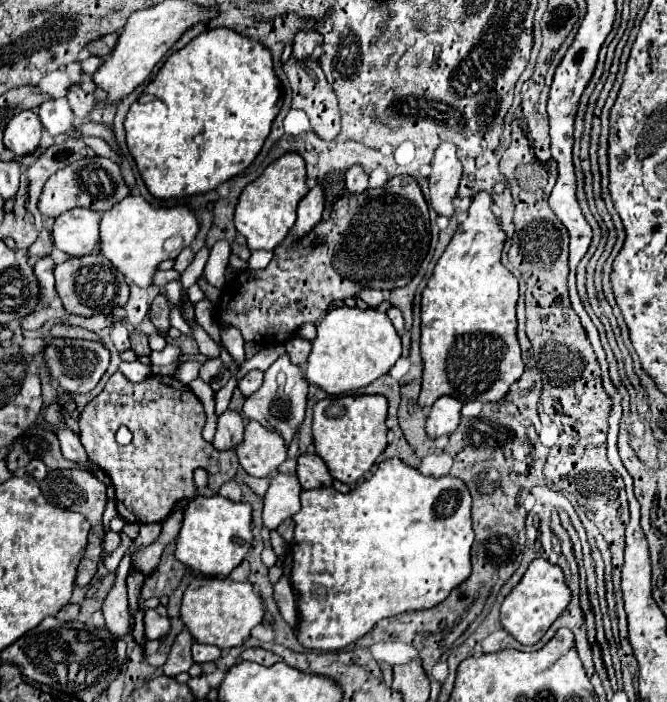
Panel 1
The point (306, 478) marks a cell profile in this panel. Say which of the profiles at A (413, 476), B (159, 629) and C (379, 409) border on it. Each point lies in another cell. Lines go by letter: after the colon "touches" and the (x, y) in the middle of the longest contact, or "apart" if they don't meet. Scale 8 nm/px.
A: touches (317, 488)
B: apart
C: touches (325, 464)

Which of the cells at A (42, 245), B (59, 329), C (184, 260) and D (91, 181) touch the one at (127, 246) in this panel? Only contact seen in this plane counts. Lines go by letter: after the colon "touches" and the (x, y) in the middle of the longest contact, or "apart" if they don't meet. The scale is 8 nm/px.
A: apart
B: apart
C: touches (181, 250)
D: touches (115, 203)

